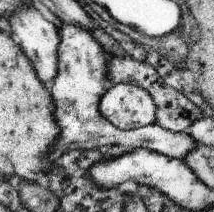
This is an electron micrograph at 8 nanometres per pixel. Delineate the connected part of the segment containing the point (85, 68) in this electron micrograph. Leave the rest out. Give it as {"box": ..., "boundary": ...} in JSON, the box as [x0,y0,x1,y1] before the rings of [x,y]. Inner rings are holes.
{"box":[51,25,195,161],"boundary":[[[59,25],[61,27],[61,45],[59,45],[59,71],[51,83],[53,103],[55,103],[55,121],[61,127],[61,135],[53,145],[53,155],[65,155],[69,151],[95,151],[109,149],[115,145],[123,145],[133,149],[149,149],[153,153],[161,153],[169,159],[183,161],[195,141],[187,133],[171,133],[161,125],[145,125],[133,131],[121,131],[109,123],[99,111],[99,101],[103,99],[109,75],[109,61],[105,51],[95,43],[91,33],[83,31],[79,25]]]}

